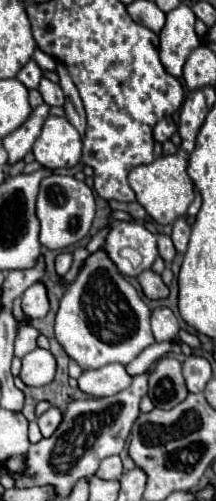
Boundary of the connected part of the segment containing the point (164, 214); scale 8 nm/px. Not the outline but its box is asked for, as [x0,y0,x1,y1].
[129,155,195,225]

